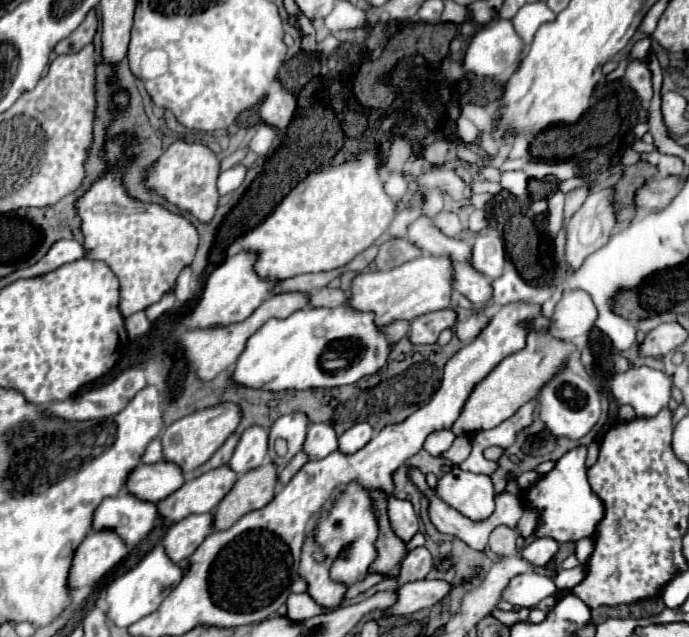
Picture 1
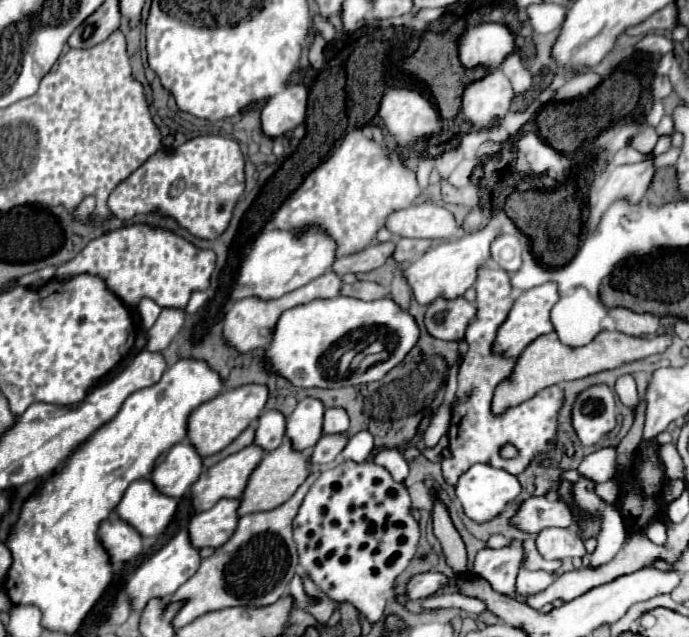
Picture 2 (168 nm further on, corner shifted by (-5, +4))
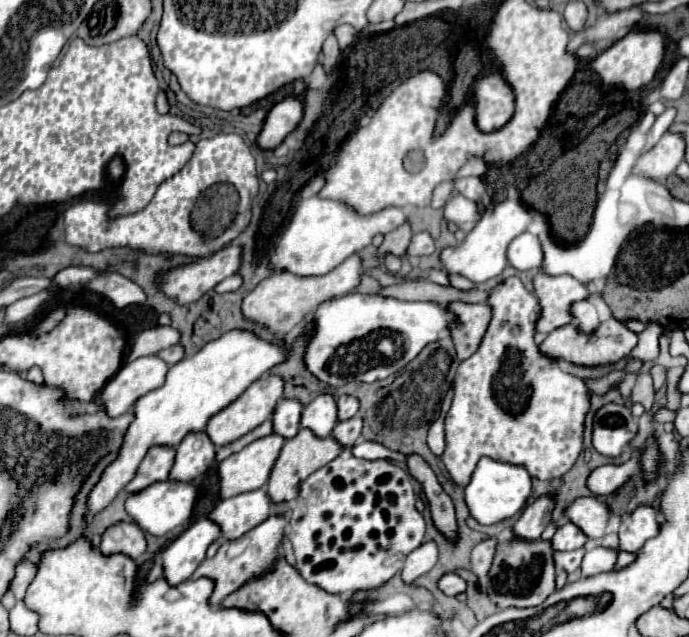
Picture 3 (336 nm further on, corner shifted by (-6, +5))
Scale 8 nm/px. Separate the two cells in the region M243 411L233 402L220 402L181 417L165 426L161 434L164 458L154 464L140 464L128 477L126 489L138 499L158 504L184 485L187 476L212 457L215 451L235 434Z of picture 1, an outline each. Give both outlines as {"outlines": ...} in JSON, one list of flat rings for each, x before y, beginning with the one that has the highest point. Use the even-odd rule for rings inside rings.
{"outlines":[[[220,402,218,405,199,409,177,419,172,424,165,426,163,434,160,436,163,459,180,465,184,473,190,476,191,472,212,457,230,435,235,434,242,416,243,411,240,405,233,402]],[[162,458,158,463,140,464,136,467,128,477,126,489,140,500,158,504,160,501,164,501,169,495,172,495,172,493,175,493,177,489,180,489,186,479,187,475,180,465]]]}

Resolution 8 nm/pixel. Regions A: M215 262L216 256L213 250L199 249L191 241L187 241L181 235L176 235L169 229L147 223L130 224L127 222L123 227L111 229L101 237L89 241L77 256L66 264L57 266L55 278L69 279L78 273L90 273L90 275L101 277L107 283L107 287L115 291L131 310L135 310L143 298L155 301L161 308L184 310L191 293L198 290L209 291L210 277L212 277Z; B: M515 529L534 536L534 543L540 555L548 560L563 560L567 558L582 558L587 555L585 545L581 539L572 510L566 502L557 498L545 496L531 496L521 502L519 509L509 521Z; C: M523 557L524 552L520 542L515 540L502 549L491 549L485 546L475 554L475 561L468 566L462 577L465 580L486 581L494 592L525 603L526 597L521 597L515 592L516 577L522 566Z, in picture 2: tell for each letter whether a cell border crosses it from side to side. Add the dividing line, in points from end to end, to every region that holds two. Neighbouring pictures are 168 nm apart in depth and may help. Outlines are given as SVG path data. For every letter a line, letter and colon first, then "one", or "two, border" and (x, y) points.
A: one
B: two, border (574, 524), (569, 526), (548, 526), (534, 536)
C: one

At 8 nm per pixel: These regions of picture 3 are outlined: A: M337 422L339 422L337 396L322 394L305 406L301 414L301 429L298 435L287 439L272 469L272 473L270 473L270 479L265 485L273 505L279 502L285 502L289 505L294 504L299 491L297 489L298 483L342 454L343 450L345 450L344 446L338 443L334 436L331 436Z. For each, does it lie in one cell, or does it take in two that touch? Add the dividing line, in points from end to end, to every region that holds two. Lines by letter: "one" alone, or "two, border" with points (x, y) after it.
A: two, border (301, 428), (307, 427), (320, 437), (330, 436)

